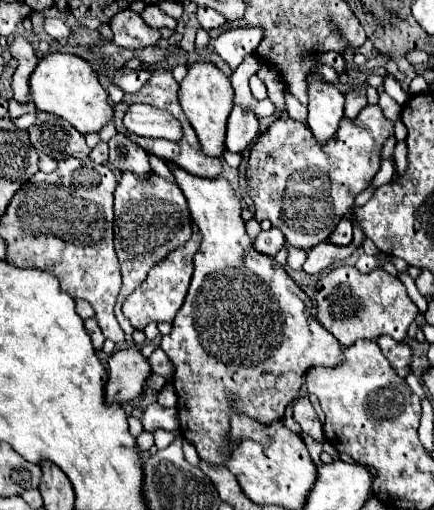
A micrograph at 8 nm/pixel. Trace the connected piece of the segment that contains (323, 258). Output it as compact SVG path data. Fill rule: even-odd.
M358 227L354 229L354 239L352 239L352 243L346 245L346 247L338 247L338 245L330 243L330 241L318 243L316 247L312 247L312 249L308 251L308 257L306 257L306 263L304 263L304 271L310 273L310 275L318 275L318 273L322 273L324 269L328 269L334 261L348 259L362 243L364 243L364 233L360 233Z

